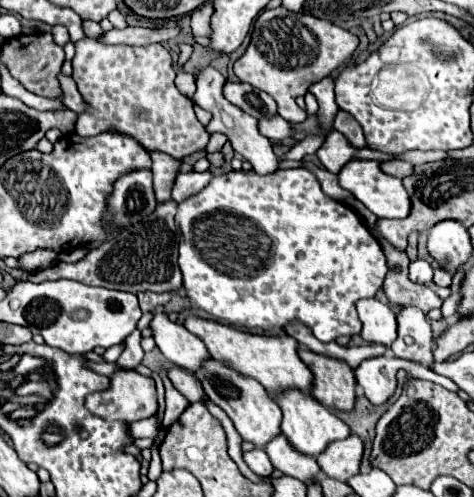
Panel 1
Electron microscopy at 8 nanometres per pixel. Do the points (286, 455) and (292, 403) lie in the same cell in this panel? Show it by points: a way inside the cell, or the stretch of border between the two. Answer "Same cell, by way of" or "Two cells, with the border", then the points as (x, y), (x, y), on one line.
Two cells, with the border (282, 433), (284, 437), (287, 437), (290, 445), (295, 447), (295, 450), (308, 454), (308, 457), (316, 457)

